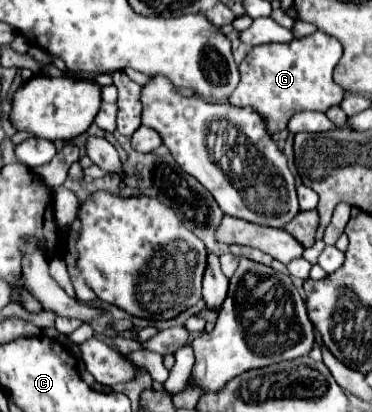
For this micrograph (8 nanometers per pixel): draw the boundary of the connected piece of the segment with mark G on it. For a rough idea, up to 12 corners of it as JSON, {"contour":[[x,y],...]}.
{"contour":[[324,31],[254,47],[236,107],[270,133],[340,105],[342,45]]}

